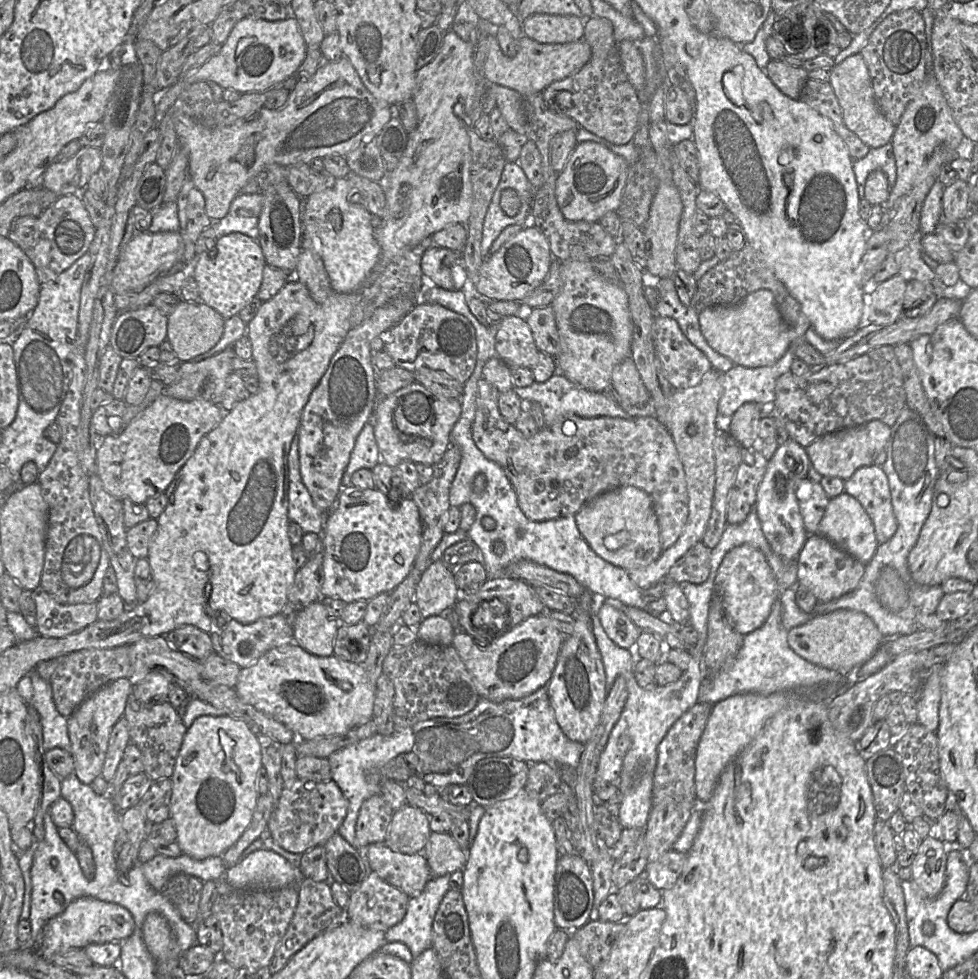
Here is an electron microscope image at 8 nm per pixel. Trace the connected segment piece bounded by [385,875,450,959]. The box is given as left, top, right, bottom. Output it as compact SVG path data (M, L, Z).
M450 875L432 877L419 896L409 898L403 920L386 931L386 943L405 944L413 959L430 948L434 917L449 890L449 880Z

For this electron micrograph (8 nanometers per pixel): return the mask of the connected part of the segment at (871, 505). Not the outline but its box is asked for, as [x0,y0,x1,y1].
[844,463,897,544]

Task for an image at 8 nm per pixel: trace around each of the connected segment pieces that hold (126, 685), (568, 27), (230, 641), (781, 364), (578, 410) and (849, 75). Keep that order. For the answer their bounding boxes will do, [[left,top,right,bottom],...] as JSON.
[[67,678,133,785],[522,14,584,44],[210,613,294,668],[718,350,795,419],[513,373,631,426],[829,53,896,148]]

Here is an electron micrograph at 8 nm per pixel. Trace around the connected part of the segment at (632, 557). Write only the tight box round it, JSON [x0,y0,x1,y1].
[575,486,663,572]

